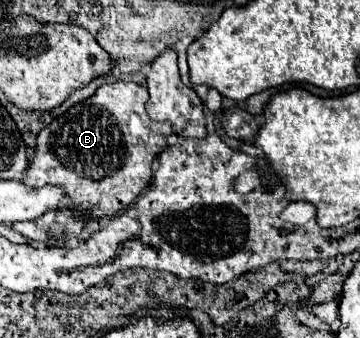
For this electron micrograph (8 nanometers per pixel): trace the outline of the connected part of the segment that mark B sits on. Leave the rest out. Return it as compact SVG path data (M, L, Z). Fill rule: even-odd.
M105 83L101 85L93 97L87 101L73 105L71 111L59 115L51 125L47 125L37 135L35 155L31 157L29 169L25 171L23 183L29 187L43 187L43 185L61 185L65 187L65 195L69 195L71 209L81 209L83 203L89 203L89 215L99 219L103 215L115 215L129 203L137 199L137 195L147 189L153 179L153 161L155 157L167 149L167 137L171 135L169 123L151 121L145 113L145 103L149 95L147 89L137 83Z

